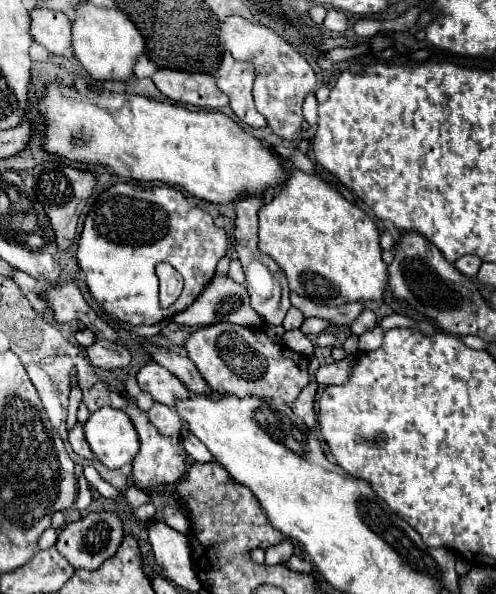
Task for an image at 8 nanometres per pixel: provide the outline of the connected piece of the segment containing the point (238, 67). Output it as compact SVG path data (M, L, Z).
M229 53L223 55L223 61L217 71L217 85L229 97L233 113L251 127L265 127L267 125L265 117L253 105L251 95L253 81L255 81L255 69L251 63L235 61Z

